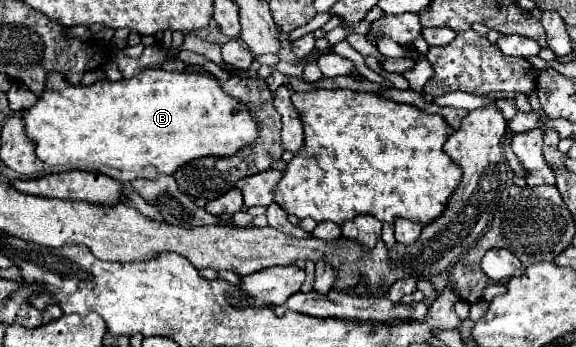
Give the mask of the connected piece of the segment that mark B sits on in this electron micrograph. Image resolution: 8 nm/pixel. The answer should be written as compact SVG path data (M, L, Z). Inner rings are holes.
M151 68L151 70L143 70L139 74L135 74L131 80L119 80L119 82L95 82L91 86L71 86L67 82L63 82L59 78L59 74L51 74L51 78L47 78L47 90L43 92L43 96L37 100L35 106L31 106L25 116L25 130L27 136L31 136L31 140L35 140L37 144L37 156L47 164L47 166L61 166L61 168L77 168L77 170L89 170L89 172L101 172L121 184L133 180L133 178L157 178L157 174L175 174L177 168L181 168L183 164L197 160L197 158L205 158L205 156L233 156L237 154L243 146L249 146L251 142L255 142L259 138L259 124L257 120L251 116L249 108L239 102L237 98L233 98L231 94L227 94L221 86L219 80L213 78L209 72L201 74L201 72L187 72L187 70L163 70L163 68Z

